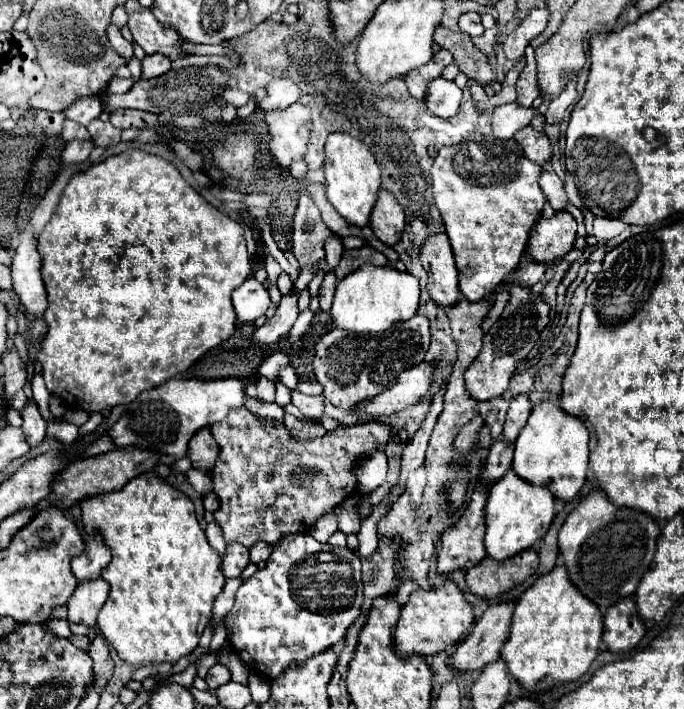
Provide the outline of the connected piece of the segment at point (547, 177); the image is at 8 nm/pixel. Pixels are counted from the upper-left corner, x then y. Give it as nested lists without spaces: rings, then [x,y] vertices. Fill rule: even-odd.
[[[550,162],[546,166],[542,166],[542,176],[540,176],[538,184],[544,190],[550,206],[554,210],[564,210],[564,204],[566,204],[568,196],[566,196],[566,190],[564,190],[564,184],[556,176],[556,172],[554,172],[554,168],[552,168]]]

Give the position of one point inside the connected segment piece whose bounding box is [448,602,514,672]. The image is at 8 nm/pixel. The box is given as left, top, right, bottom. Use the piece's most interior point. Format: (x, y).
(481, 646)

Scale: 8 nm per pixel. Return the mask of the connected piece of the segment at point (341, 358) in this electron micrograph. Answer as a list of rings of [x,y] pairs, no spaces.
[[[422,314],[382,334],[356,336],[356,332],[352,330],[334,328],[332,332],[324,334],[316,344],[314,374],[316,380],[324,386],[324,398],[328,402],[332,402],[338,408],[352,410],[356,408],[356,404],[372,400],[372,396],[390,388],[402,370],[424,362],[428,344],[430,344],[430,320]]]

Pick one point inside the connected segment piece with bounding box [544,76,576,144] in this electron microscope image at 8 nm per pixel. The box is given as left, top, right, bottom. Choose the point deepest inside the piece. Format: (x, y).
(554, 115)

